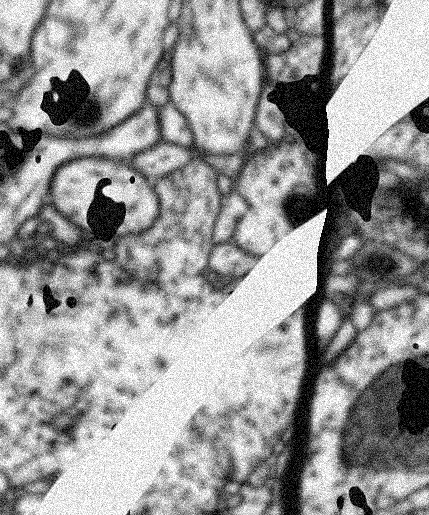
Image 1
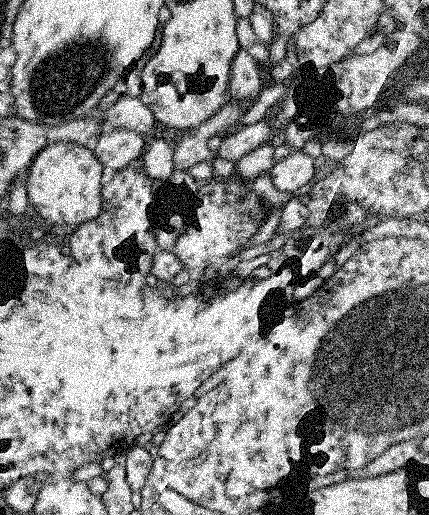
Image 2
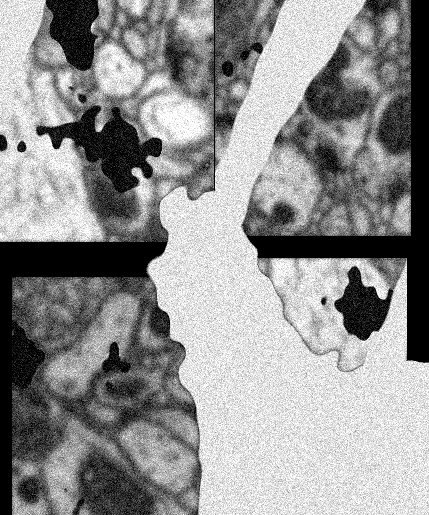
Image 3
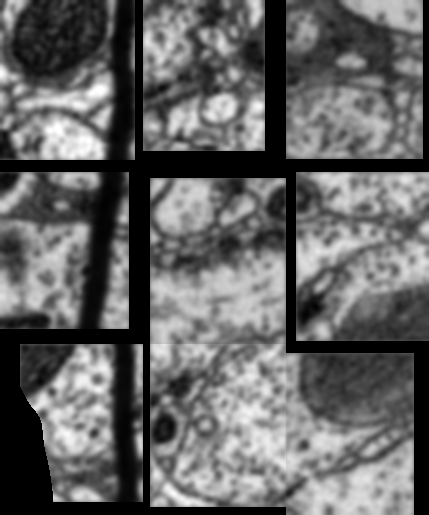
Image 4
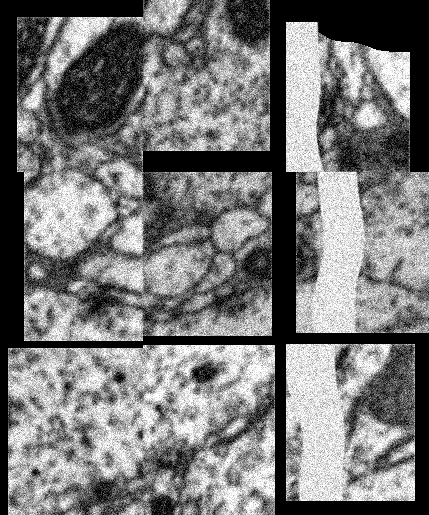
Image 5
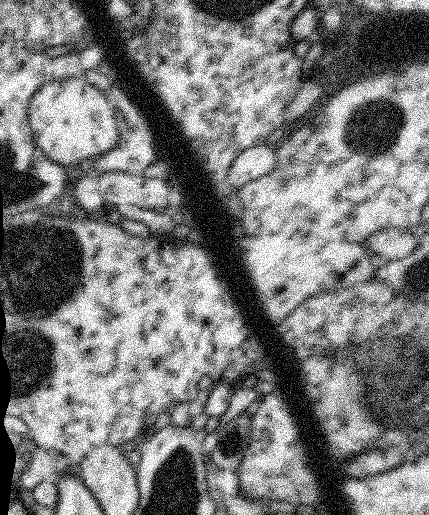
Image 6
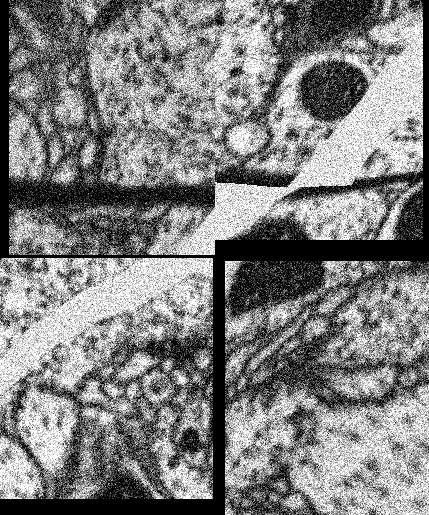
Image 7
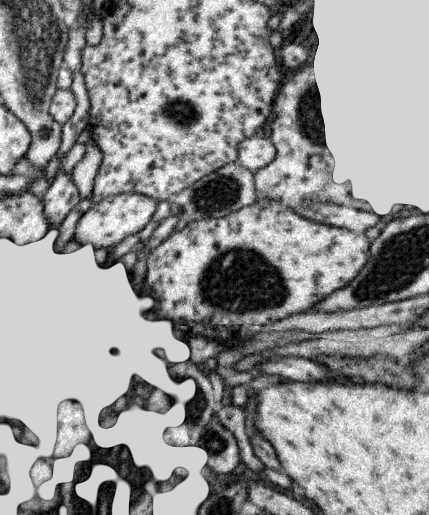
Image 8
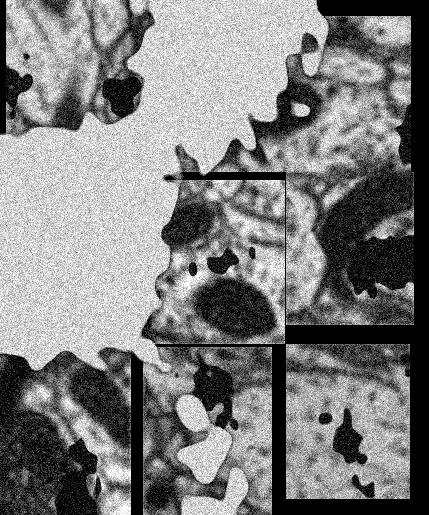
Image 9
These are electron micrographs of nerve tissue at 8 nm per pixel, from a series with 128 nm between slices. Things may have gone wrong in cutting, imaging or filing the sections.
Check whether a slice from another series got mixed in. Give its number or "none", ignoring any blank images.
3

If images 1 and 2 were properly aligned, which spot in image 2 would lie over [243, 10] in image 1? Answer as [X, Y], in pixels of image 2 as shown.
[229, 16]

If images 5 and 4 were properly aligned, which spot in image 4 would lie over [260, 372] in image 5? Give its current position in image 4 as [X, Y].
[278, 302]

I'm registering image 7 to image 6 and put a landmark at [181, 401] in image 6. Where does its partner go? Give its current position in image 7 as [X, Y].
[128, 383]

